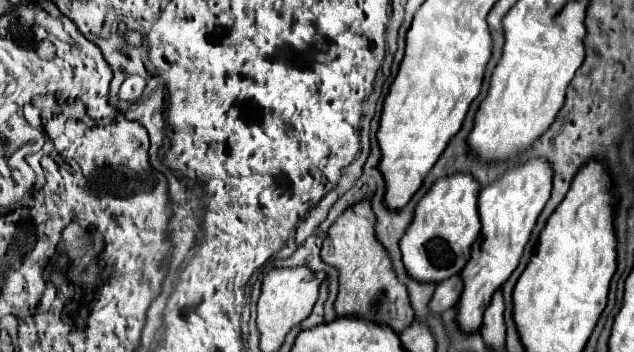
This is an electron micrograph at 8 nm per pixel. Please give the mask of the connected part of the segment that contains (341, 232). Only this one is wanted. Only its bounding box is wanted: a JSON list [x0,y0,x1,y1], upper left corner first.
[321,201,413,333]

